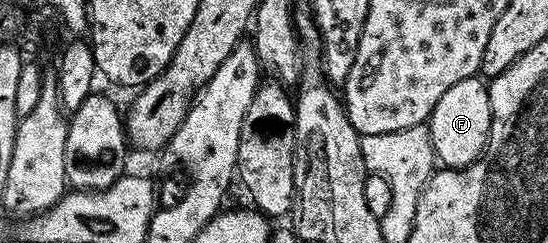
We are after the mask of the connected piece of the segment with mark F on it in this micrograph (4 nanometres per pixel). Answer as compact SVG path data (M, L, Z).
M474 77L459 81L459 85L451 85L451 89L439 97L439 105L435 105L427 124L433 153L440 166L445 169L460 169L469 167L476 159L482 158L489 141L492 116L489 89L480 78Z

